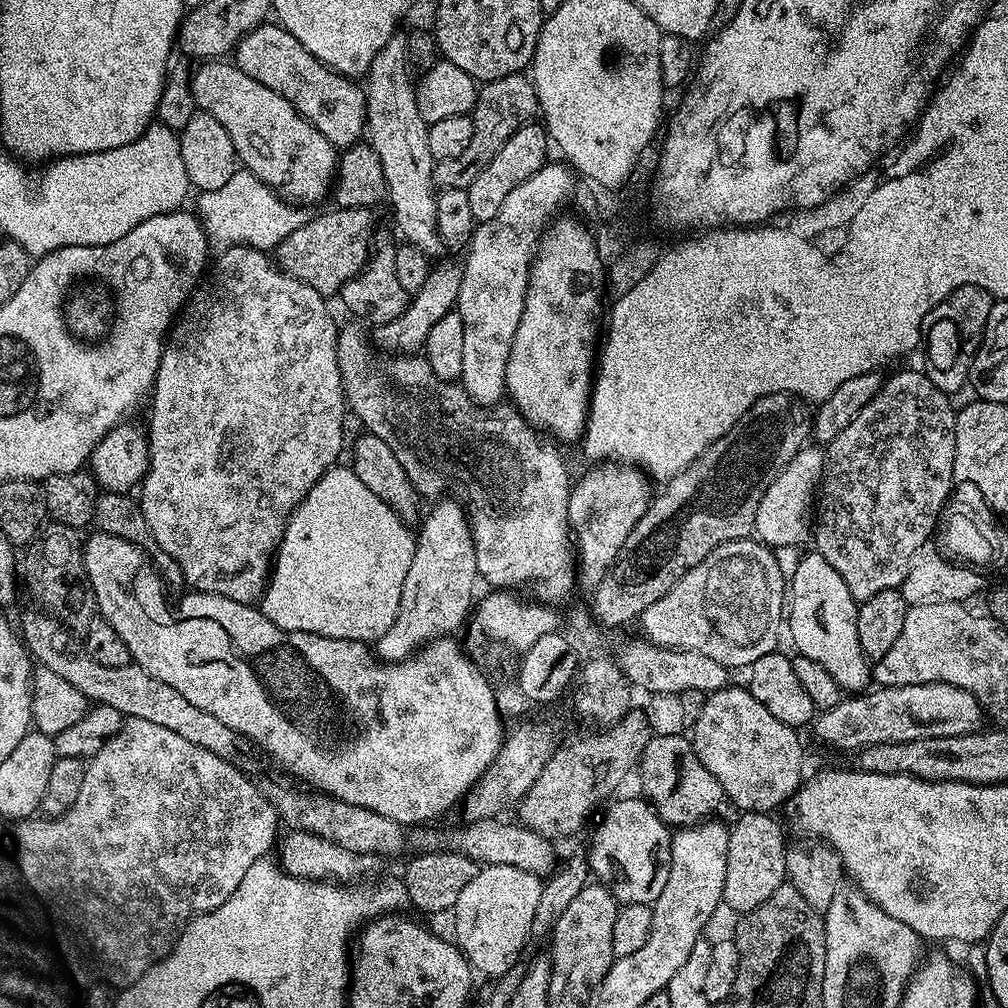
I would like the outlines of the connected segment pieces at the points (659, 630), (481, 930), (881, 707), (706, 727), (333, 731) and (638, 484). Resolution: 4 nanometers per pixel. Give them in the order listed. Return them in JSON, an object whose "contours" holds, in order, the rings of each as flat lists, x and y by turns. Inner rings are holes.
{"contours":[[[755,538,731,540,706,554,698,566,694,566,658,602,646,606,638,618,638,625,645,637,659,648,681,648,706,654,714,662,722,662,730,670,747,669,762,654,777,651,776,631,782,628,786,616,786,577,778,570,776,553,768,545]],[[490,864,481,867,470,878,470,882,458,894,458,902,454,909,456,915,455,943,459,944,460,951,467,957,477,973,485,972,491,978,505,976,511,968,517,967,520,955,528,944,528,936,533,935,532,923,534,914,538,911,538,902,541,901,545,881,533,874,530,870,520,870,518,866,505,864]],[[916,683,888,688,880,686,873,690,841,698,838,706,823,709,815,717,816,736,826,747,855,753,874,745,958,737,983,729,984,709,969,691,953,684]],[[729,686,719,688,716,692,707,693,702,714,698,714,698,722,691,729,692,749,700,755,700,760,718,778,725,797,737,804,740,812,775,813,776,807,787,805,800,788,805,779,804,748,800,745,801,733,797,729,786,726,748,692,747,687]],[[93,531,89,540,83,541,84,565,88,575,88,587,91,599,96,600,96,608,99,619,110,622,114,630,126,642,126,650,130,650,132,663,136,664,146,674,154,674,166,686,174,686,178,694,183,694,186,699,198,706,198,710,206,710,214,714,230,730,240,732,249,740,260,744,276,759,281,760,296,776,312,783,315,789,321,793,333,796,336,800,350,802,362,806,366,810,374,810,374,814,382,814,386,818,394,818,402,826,424,826,429,822,436,822,443,812,448,812,452,807,459,805,464,796,486,774,486,770,494,762,500,747,504,744,506,727,500,721,500,708,496,705,496,692,488,681,488,676,483,672,481,665,455,644,455,639,441,638,431,640,424,645,415,656,407,656,404,660,385,662,379,659,371,647,362,640,343,640,342,638,330,638,309,632,291,632,282,630,270,622,270,618,264,616,259,607,242,602,234,602,217,592,197,592,188,590,188,593,180,600,177,608,168,605,168,596,164,593,165,581,155,564,150,562,150,557,144,549,136,544,131,544,126,538,118,538,109,532]],[[600,462,572,484,568,499,568,527,578,557,578,584,594,590,612,568,630,530,638,526,638,518,646,514,654,496,649,477,641,469,619,462]]]}

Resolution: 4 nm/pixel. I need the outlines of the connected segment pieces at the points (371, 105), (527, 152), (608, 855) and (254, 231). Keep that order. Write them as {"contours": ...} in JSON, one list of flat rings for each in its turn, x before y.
{"contours":[[[398,30,390,42,378,50,366,73,366,140,382,162,382,174,388,183,386,196,389,201,392,199,396,224,404,235,403,239,421,248,430,258,436,258,445,251,445,247,438,232,438,192,434,187,434,161,430,154,429,125,422,114,418,114,416,84,412,75,414,72,408,63,408,37]],[[540,122,523,124,518,130,514,130,514,134,510,134,510,138,506,138,506,146,502,146,502,150,494,154,490,166,486,166,486,170,482,170,482,174,478,174,478,178,474,178,474,182,467,186,470,210,477,222,494,218,502,202,506,202,510,190,514,190,514,186,522,186,522,182,526,182,530,174,538,174,538,170,549,163,548,148,550,149,548,129]],[[637,796,613,799,603,809,604,817,592,836,592,848,588,852,595,879,607,884,621,905,655,904,666,886,666,878,670,878,673,829,647,799]],[[237,170,218,190,200,192,195,211,208,236,213,249,237,248,245,244,248,248,275,250,294,230,298,230,310,219,303,207,289,202,261,182,253,172]]]}

